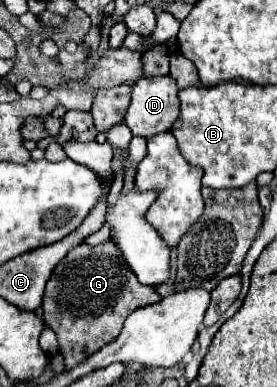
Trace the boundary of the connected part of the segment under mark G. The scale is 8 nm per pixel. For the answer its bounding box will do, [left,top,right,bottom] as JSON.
[43,241,161,369]

